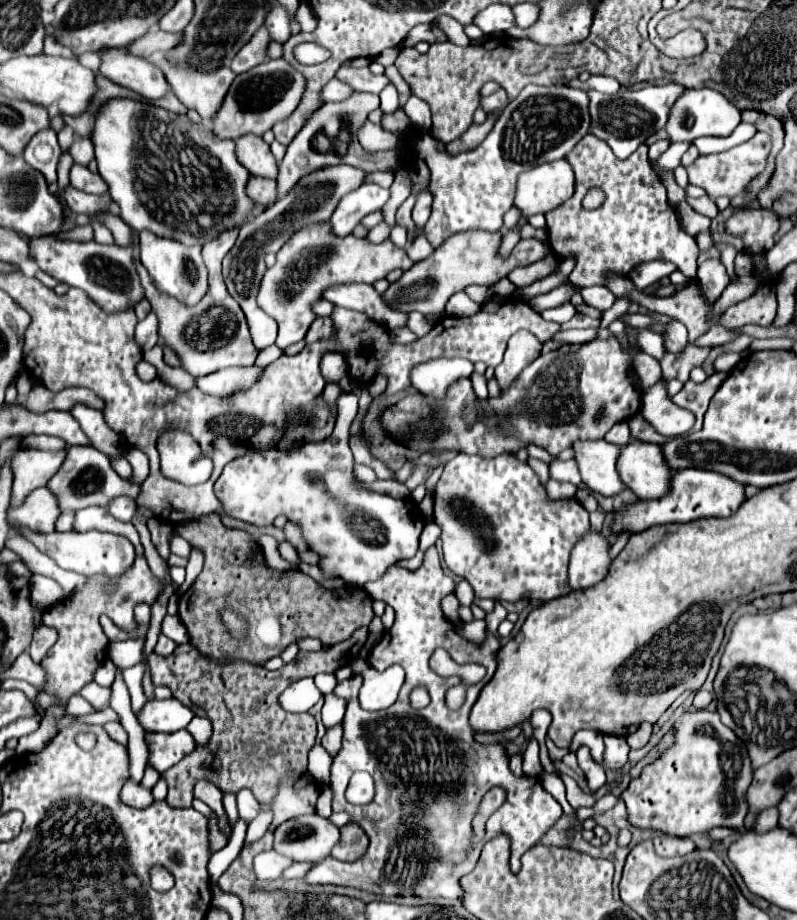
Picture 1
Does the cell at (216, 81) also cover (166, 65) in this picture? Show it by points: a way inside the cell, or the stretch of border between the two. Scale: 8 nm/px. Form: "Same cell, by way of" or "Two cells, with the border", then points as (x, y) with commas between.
Same cell, by way of (191, 79)

